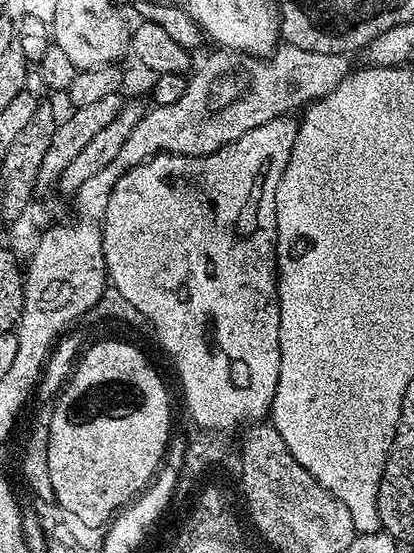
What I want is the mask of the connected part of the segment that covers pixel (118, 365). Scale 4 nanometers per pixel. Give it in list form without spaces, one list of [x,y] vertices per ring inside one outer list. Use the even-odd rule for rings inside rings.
[[[100,341],[83,350],[82,356],[76,361],[68,377],[66,384],[60,389],[58,396],[52,405],[53,417],[50,419],[49,427],[49,455],[48,466],[50,467],[50,483],[54,486],[56,501],[62,507],[67,506],[73,513],[79,514],[84,521],[91,522],[93,530],[99,530],[122,509],[125,508],[137,495],[142,494],[149,487],[150,482],[155,478],[157,470],[160,469],[165,459],[165,450],[168,447],[172,428],[172,401],[168,398],[168,389],[160,378],[160,373],[148,362],[148,357],[136,345],[128,341]]]

